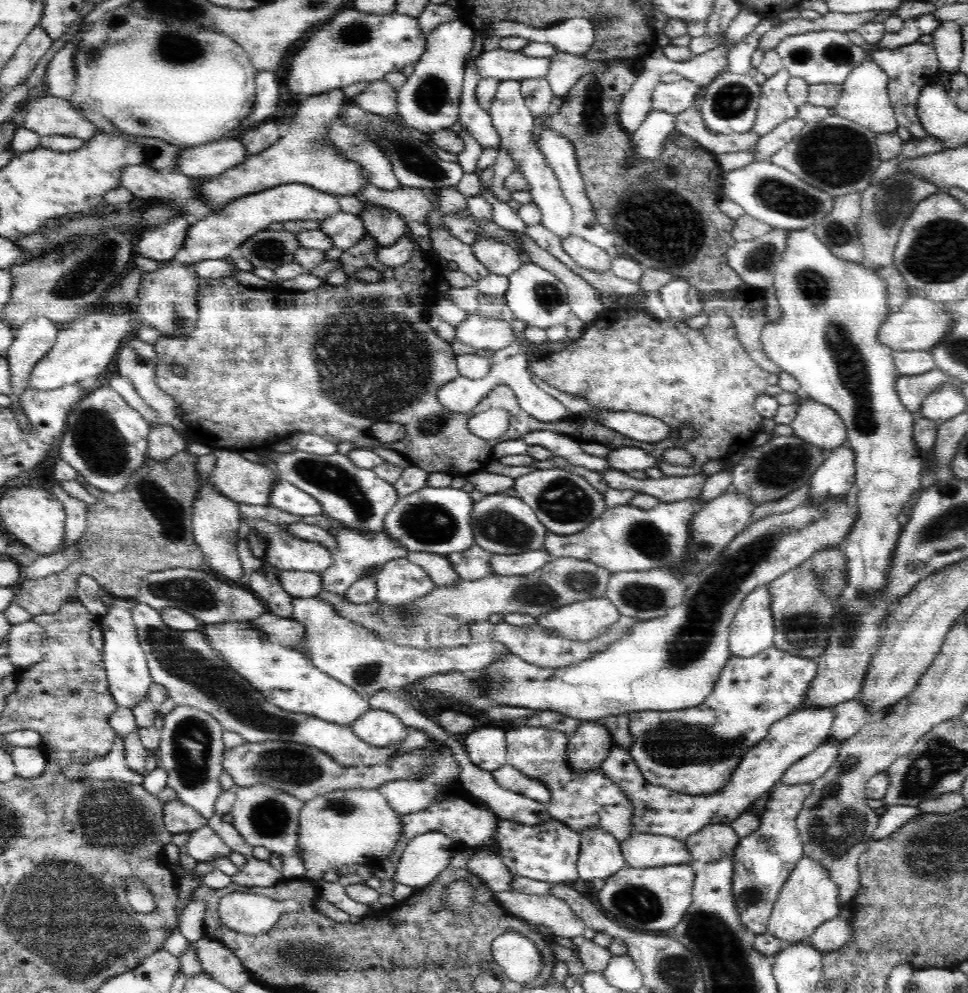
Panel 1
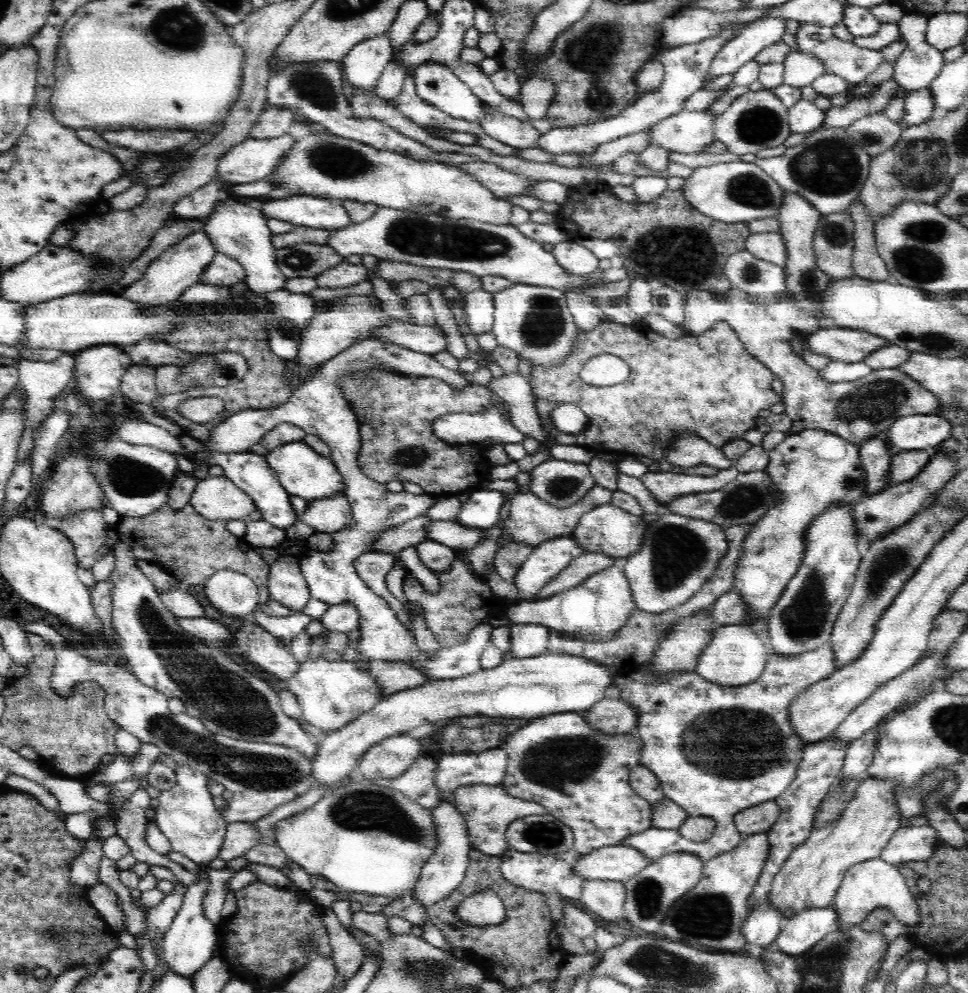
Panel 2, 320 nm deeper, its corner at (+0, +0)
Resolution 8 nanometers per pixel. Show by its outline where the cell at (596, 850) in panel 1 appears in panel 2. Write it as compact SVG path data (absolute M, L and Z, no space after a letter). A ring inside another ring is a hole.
M584 880L580 905L584 905L604 922L625 919L626 887L622 880Z

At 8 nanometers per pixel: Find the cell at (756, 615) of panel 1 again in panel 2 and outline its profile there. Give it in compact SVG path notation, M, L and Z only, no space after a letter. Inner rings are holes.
M728 624L718 627L706 652L700 654L694 673L708 683L722 686L742 686L754 683L764 673L771 651L764 645L750 626Z

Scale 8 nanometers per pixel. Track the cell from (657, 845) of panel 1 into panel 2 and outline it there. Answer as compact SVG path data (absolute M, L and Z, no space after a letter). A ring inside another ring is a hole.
M604 846L582 855L573 866L573 873L582 880L626 881L644 870L651 862L635 848Z

